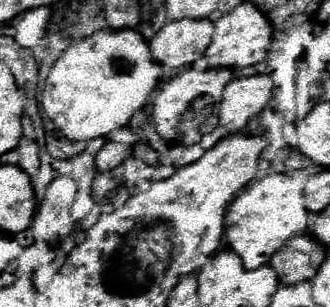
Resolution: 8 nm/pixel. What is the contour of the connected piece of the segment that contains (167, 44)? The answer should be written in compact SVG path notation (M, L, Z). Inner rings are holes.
M180 19L168 21L150 41L150 53L156 63L168 65L170 69L182 69L204 55L208 45L212 43L212 21L210 19Z

